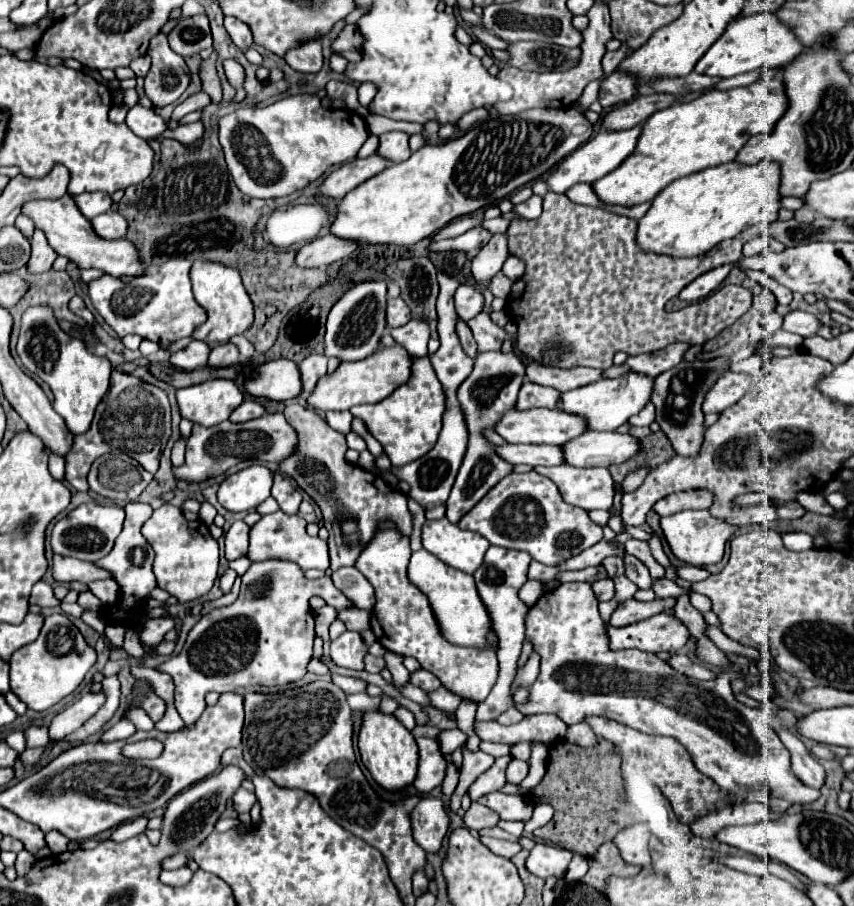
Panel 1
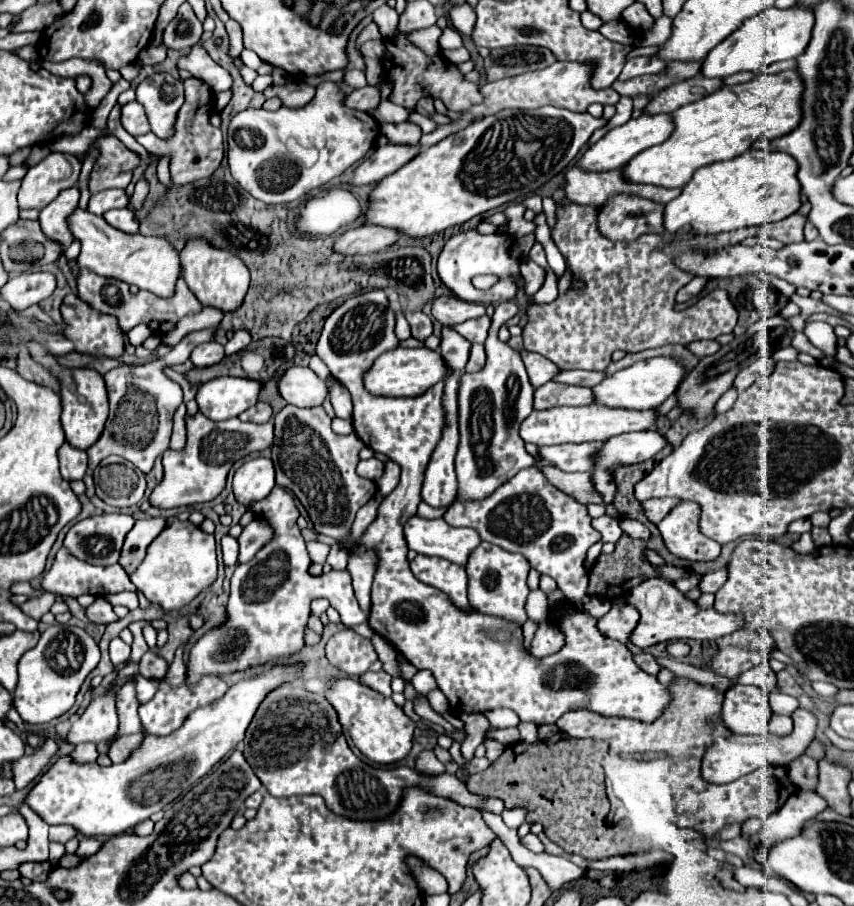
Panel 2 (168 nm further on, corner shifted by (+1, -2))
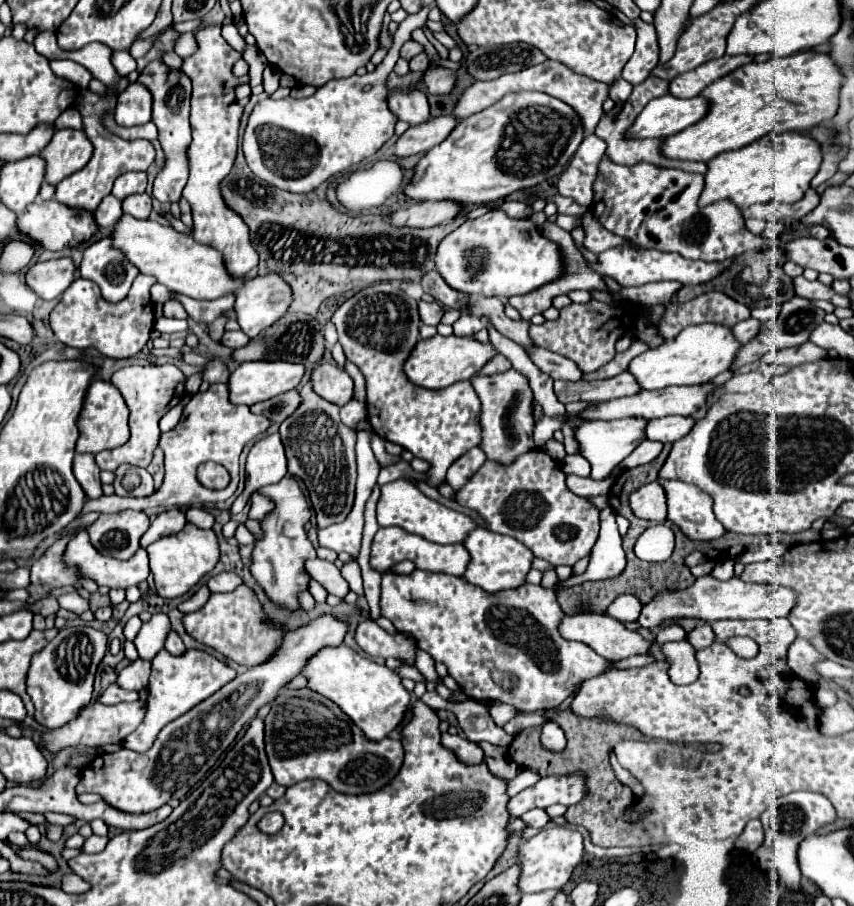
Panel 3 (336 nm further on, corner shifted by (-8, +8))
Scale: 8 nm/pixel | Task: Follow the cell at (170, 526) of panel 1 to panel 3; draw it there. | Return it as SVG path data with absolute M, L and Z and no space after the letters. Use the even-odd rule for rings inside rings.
M187 523L183 531L169 537L161 537L159 541L151 543L147 547L147 553L151 561L151 573L155 575L157 595L171 599L185 595L191 587L199 583L199 579L205 573L209 573L215 567L215 563L219 561L219 543L211 529L199 529Z

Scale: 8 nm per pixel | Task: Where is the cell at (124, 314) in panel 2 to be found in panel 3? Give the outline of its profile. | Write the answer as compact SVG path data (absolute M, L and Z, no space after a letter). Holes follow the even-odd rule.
M103 237L85 249L79 273L99 285L105 301L119 303L127 297L139 269L135 269L119 249L111 249L111 237Z

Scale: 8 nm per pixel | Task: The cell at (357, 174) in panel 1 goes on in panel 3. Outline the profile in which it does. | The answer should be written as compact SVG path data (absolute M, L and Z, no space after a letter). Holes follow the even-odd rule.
M439 115L439 117L425 121L423 125L409 127L399 137L399 141L395 145L397 147L395 155L397 157L409 157L409 155L433 149L455 129L457 123L459 123L459 119L455 119L451 115Z

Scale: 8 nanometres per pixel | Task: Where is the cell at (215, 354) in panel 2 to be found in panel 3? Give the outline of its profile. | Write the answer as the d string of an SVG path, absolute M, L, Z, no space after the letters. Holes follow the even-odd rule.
M227 331L221 339L221 343L225 347L231 347L231 349L239 349L239 347L247 345L247 341L249 341L249 337L243 331Z

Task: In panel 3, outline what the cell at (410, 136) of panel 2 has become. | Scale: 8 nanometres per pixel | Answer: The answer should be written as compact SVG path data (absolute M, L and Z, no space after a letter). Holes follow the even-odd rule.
M395 87L389 95L389 107L399 119L413 125L425 123L429 119L429 103L427 103L425 93L419 89L403 91Z

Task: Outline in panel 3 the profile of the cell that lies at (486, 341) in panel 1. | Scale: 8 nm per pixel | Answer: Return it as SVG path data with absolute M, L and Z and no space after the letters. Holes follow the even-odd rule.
M461 315L459 321L453 325L453 333L459 337L467 337L467 335L475 335L477 331L481 331L485 327L485 323L479 317L469 317L469 315Z

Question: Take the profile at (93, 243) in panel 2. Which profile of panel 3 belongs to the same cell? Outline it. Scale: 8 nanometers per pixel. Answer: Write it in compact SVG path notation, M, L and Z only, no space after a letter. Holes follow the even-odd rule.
M123 215L113 229L113 245L119 247L127 259L145 275L157 277L161 285L175 293L189 295L193 299L217 299L223 295L235 295L235 313L241 331L249 337L257 337L263 329L271 327L283 317L291 305L293 291L279 275L257 275L253 279L231 277L225 269L223 255L209 245L197 243L193 237L175 231L173 227L159 225L151 219L135 219Z

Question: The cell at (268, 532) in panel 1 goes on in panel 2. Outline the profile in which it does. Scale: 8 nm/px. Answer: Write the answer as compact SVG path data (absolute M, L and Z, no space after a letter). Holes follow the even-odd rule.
M254 519L250 525L244 527L242 535L238 537L240 543L240 563L248 563L266 543L274 537L272 527L264 519Z

